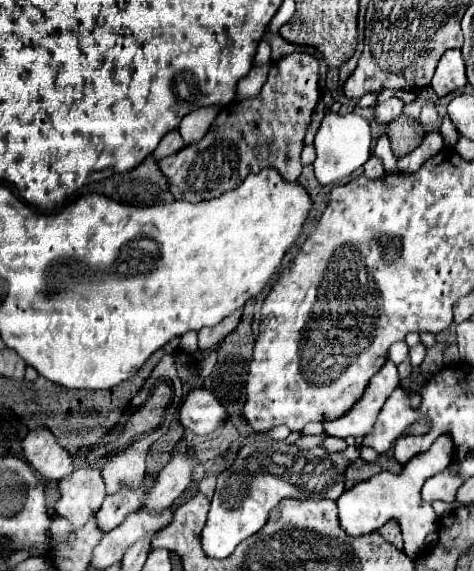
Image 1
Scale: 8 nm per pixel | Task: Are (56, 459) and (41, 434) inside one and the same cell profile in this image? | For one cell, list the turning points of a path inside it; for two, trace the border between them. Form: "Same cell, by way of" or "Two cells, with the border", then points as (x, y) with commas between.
Same cell, by way of (50, 445)

